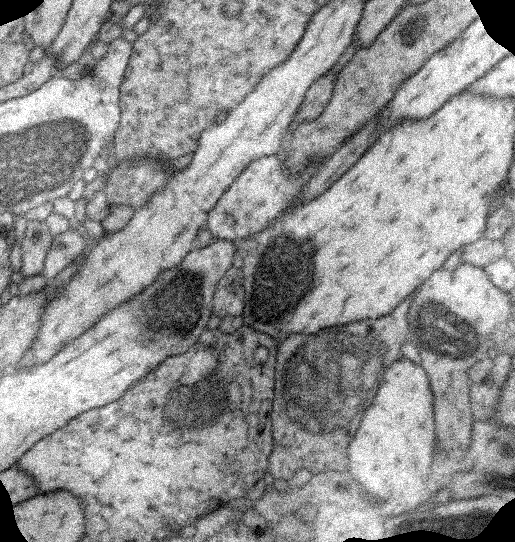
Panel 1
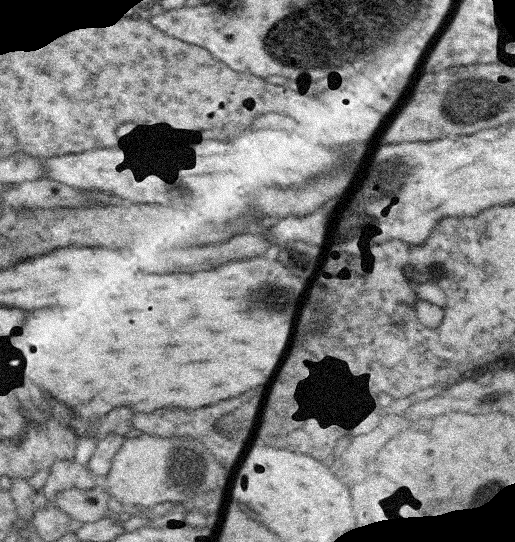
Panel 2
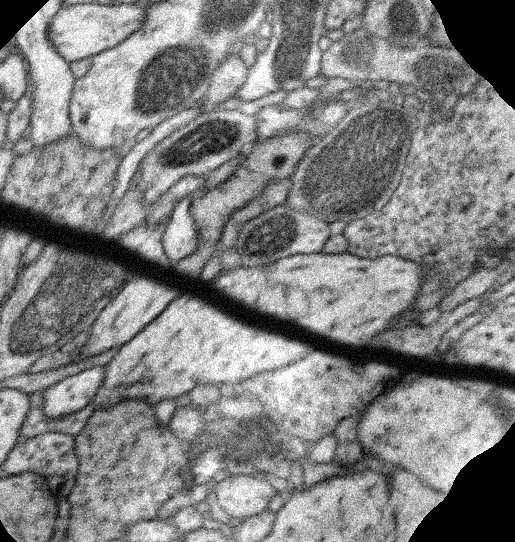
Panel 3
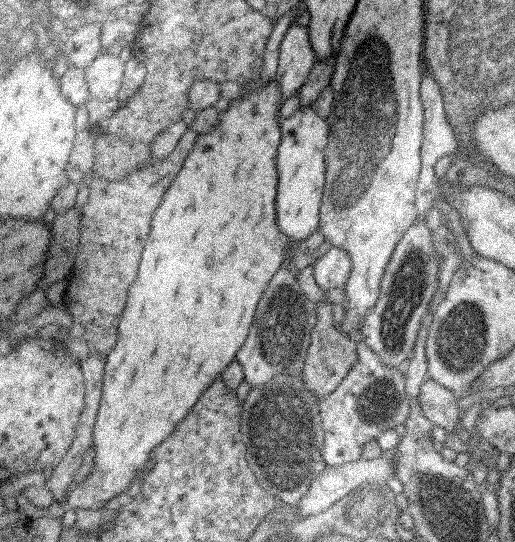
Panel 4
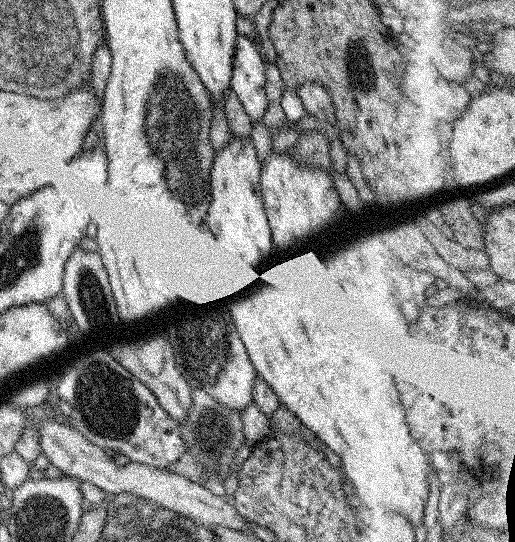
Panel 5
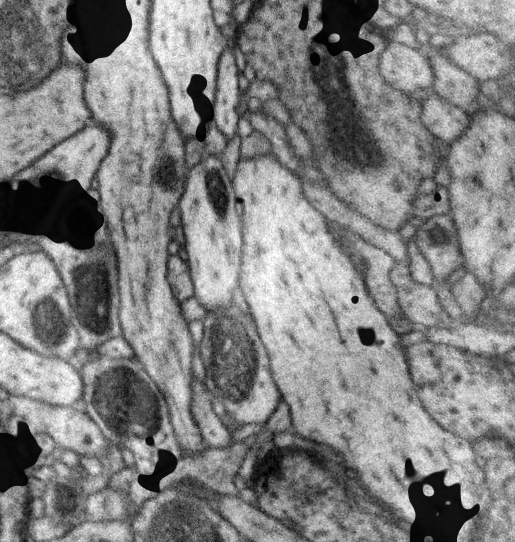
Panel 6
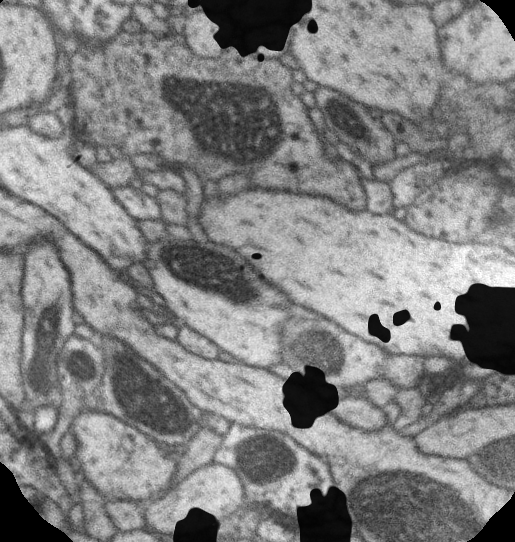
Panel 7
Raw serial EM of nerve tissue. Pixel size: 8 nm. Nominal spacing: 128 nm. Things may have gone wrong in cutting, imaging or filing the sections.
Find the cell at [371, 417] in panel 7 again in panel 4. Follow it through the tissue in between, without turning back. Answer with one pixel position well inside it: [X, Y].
[332, 354]

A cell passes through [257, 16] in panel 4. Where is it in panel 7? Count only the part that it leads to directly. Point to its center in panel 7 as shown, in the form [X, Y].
[232, 115]

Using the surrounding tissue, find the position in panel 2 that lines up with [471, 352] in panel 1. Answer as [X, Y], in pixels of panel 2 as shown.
[180, 496]

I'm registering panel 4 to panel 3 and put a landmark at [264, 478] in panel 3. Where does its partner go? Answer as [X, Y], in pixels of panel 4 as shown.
[102, 108]

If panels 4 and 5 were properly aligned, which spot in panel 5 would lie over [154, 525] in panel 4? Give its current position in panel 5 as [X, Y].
[351, 539]

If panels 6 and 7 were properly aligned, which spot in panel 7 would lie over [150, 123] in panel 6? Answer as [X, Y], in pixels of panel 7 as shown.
[71, 250]

